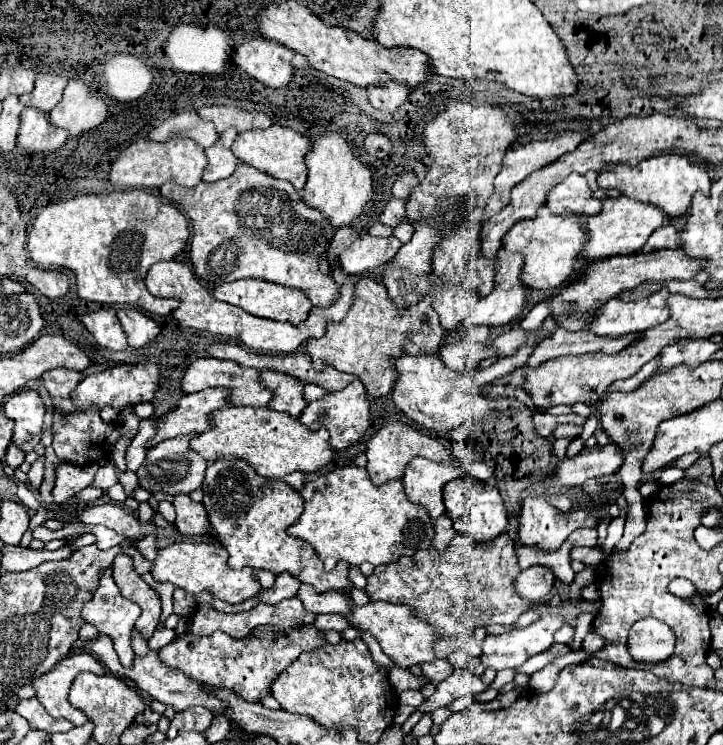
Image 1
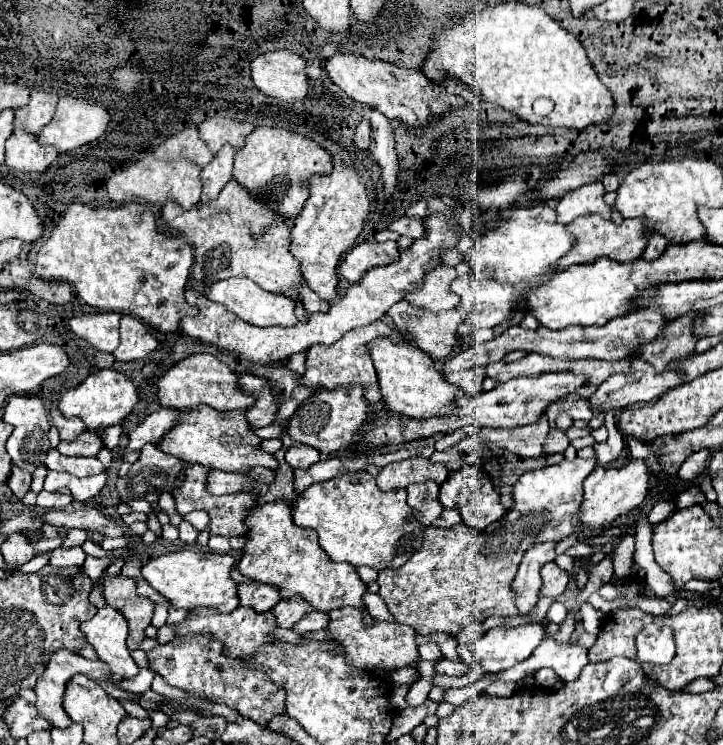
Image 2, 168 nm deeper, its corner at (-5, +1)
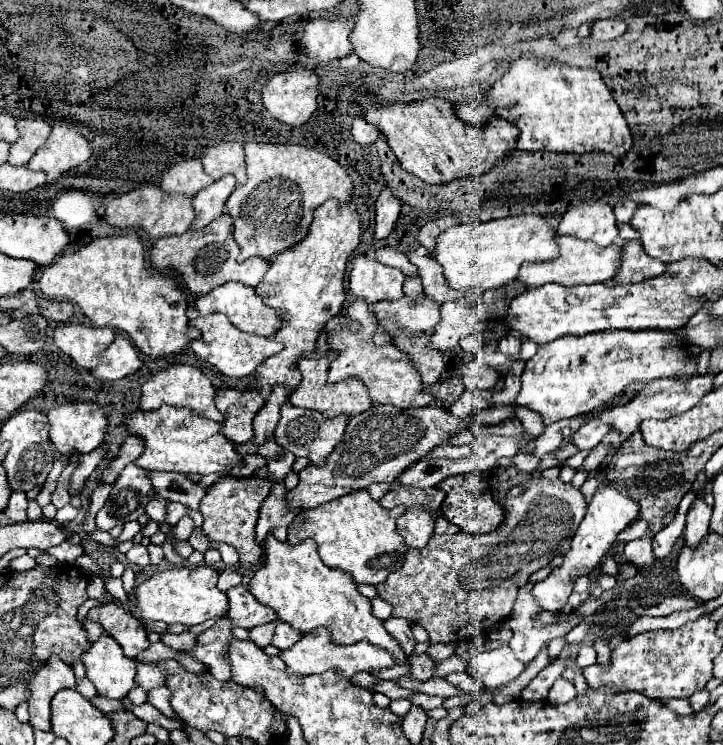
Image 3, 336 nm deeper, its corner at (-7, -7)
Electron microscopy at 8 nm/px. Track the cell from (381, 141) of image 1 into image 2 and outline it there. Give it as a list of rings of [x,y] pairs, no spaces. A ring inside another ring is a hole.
[[[360,120],[356,126],[356,134],[354,134],[354,142],[360,150],[368,150],[370,146],[370,126],[368,120]]]

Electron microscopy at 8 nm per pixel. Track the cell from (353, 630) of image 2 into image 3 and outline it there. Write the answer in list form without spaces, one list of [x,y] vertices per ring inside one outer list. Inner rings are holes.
[[[324,626],[304,634],[302,640],[296,646],[292,646],[288,650],[282,650],[280,658],[286,662],[288,670],[292,670],[292,674],[300,674],[300,676],[320,674],[320,672],[326,672],[326,670],[336,670],[338,674],[344,674],[344,678],[352,678],[358,672],[376,672],[380,668],[392,668],[396,664],[390,652],[386,652],[378,646],[372,646],[368,642],[356,642],[356,644],[350,644],[350,646],[336,644],[332,640],[330,632]]]

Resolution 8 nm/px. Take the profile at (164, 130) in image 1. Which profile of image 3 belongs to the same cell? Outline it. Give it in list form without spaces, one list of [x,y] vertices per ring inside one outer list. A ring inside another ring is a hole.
[[[182,158],[180,162],[172,164],[164,176],[162,176],[162,190],[164,192],[184,192],[188,196],[194,196],[196,190],[212,184],[214,178],[210,178],[204,172],[204,166],[200,162],[200,158]]]

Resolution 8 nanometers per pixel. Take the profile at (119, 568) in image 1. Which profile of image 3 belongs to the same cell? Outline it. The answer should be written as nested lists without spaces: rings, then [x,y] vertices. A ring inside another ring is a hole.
[[[100,604],[88,612],[88,616],[104,626],[112,638],[116,638],[128,658],[136,658],[138,652],[148,648],[144,624],[126,612],[118,604]]]

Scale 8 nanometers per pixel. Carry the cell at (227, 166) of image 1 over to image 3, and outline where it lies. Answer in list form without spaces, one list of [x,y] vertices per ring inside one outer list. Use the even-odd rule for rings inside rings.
[[[224,174],[222,178],[212,182],[204,190],[200,190],[192,200],[194,210],[196,210],[196,218],[192,222],[192,228],[198,230],[198,228],[208,226],[208,222],[216,220],[224,212],[226,200],[232,194],[234,186],[236,186],[236,178],[232,174]]]

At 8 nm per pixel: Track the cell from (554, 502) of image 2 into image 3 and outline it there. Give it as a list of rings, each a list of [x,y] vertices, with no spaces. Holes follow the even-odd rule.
[[[532,478],[532,480],[528,480],[528,482],[520,484],[520,486],[514,486],[514,488],[506,494],[506,502],[504,502],[504,522],[500,522],[500,526],[498,526],[494,532],[484,534],[484,536],[480,536],[480,534],[466,534],[466,532],[458,532],[458,534],[452,534],[452,536],[450,536],[450,534],[444,534],[444,536],[434,534],[434,536],[430,538],[430,542],[428,542],[424,548],[410,548],[410,550],[408,550],[406,560],[404,560],[404,566],[402,566],[398,572],[392,572],[386,582],[382,582],[382,584],[376,586],[376,588],[378,588],[378,594],[392,606],[392,616],[396,616],[396,618],[406,618],[410,624],[420,624],[424,630],[428,630],[432,642],[464,642],[464,640],[470,640],[470,638],[482,634],[484,630],[490,630],[490,628],[480,628],[480,626],[478,626],[480,622],[484,622],[484,620],[488,622],[488,620],[490,620],[490,622],[488,622],[490,626],[504,622],[504,620],[510,616],[510,612],[512,612],[512,604],[514,604],[514,600],[516,600],[516,590],[518,590],[520,586],[524,586],[524,584],[528,582],[528,578],[530,578],[536,570],[548,566],[554,556],[566,554],[566,552],[570,550],[572,534],[576,532],[576,526],[580,524],[580,520],[584,518],[584,514],[586,514],[586,498],[582,496],[580,488],[574,488],[570,482],[562,482],[560,478],[556,478],[556,480]]]

